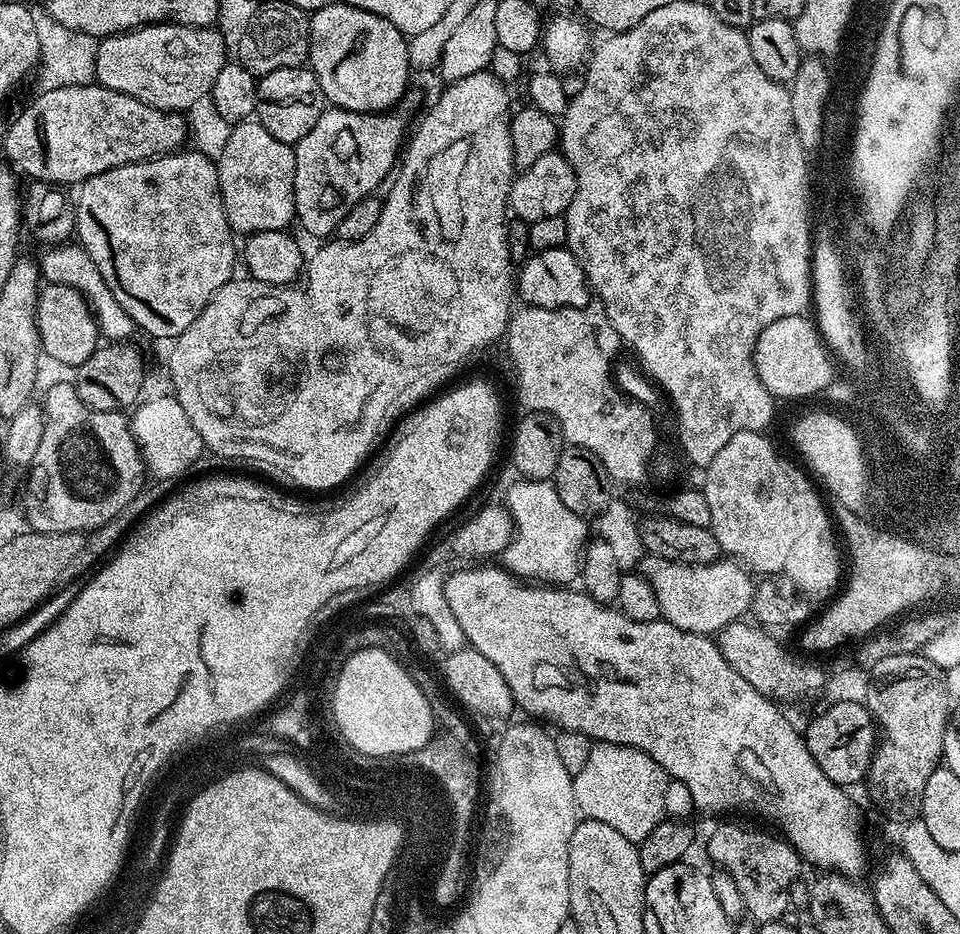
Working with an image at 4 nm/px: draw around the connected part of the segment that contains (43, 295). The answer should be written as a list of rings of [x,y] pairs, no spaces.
[[[45,283],[41,287],[36,301],[36,325],[43,355],[65,364],[69,370],[79,368],[102,344],[100,327],[96,324],[92,308],[84,300],[84,295],[70,286]]]

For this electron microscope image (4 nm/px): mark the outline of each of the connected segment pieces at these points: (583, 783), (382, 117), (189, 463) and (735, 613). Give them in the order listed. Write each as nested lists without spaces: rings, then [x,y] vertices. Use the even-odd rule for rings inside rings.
[[[593,743],[590,759],[578,775],[572,777],[576,807],[587,819],[614,826],[622,838],[639,842],[665,819],[664,799],[670,777],[642,750],[621,744]]]
[[[335,106],[329,107],[320,115],[318,122],[314,122],[314,126],[310,129],[310,134],[306,134],[306,138],[302,138],[295,146],[296,169],[294,170],[294,206],[296,207],[296,220],[306,231],[312,236],[324,236],[320,238],[328,238],[333,235],[338,226],[338,222],[342,222],[342,218],[346,218],[346,214],[350,214],[350,210],[354,210],[356,203],[362,198],[373,195],[377,191],[376,187],[389,179],[390,173],[397,167],[398,157],[402,152],[402,145],[406,140],[406,132],[404,136],[404,120],[400,116],[392,116],[396,114],[373,114],[370,112],[351,112],[345,108]]]
[[[167,395],[137,403],[131,413],[130,423],[132,433],[136,436],[136,445],[144,455],[145,469],[151,475],[153,472],[156,480],[172,482],[175,476],[190,471],[199,462],[200,455],[205,455],[206,449],[198,430],[194,430],[194,422],[190,422],[186,416],[186,410],[182,410],[175,395]]]
[[[645,555],[643,559],[638,568],[639,575],[644,576],[646,582],[650,582],[654,596],[658,598],[661,617],[678,630],[711,637],[719,634],[726,625],[749,615],[757,585],[754,583],[753,573],[735,559],[721,558],[715,564],[683,564],[649,555]]]

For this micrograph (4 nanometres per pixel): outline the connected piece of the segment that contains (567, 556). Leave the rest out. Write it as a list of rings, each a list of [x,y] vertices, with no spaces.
[[[517,479],[506,492],[505,507],[512,516],[513,538],[507,549],[501,553],[500,562],[505,571],[513,576],[534,582],[543,582],[552,586],[566,586],[579,577],[583,550],[587,545],[590,533],[587,521],[572,510],[567,509],[558,497],[555,485],[547,480]]]

